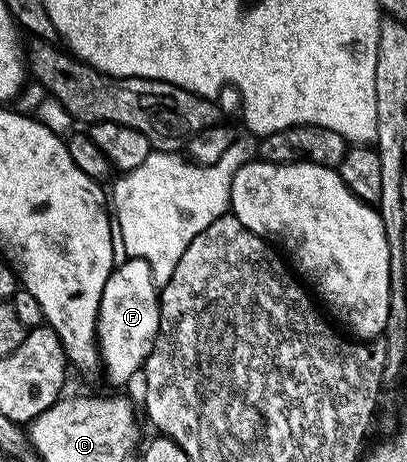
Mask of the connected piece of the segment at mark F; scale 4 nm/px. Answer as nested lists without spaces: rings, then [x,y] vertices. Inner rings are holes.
[[[126,258],[124,262],[118,262],[114,266],[113,271],[107,277],[107,285],[103,285],[103,297],[97,318],[97,345],[101,349],[103,375],[119,385],[125,385],[133,373],[144,368],[145,359],[151,353],[157,340],[161,316],[159,288],[153,280],[151,265],[145,260],[134,258]]]

